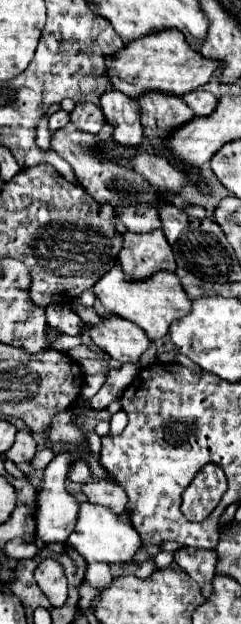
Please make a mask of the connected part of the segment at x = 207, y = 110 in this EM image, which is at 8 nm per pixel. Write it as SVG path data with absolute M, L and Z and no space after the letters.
M199 88L199 90L193 90L193 92L185 94L185 96L183 96L183 102L185 102L197 116L207 116L207 114L211 114L211 110L215 110L215 104L219 102L219 98L213 96L213 94L209 94L209 92L205 92L203 88Z

